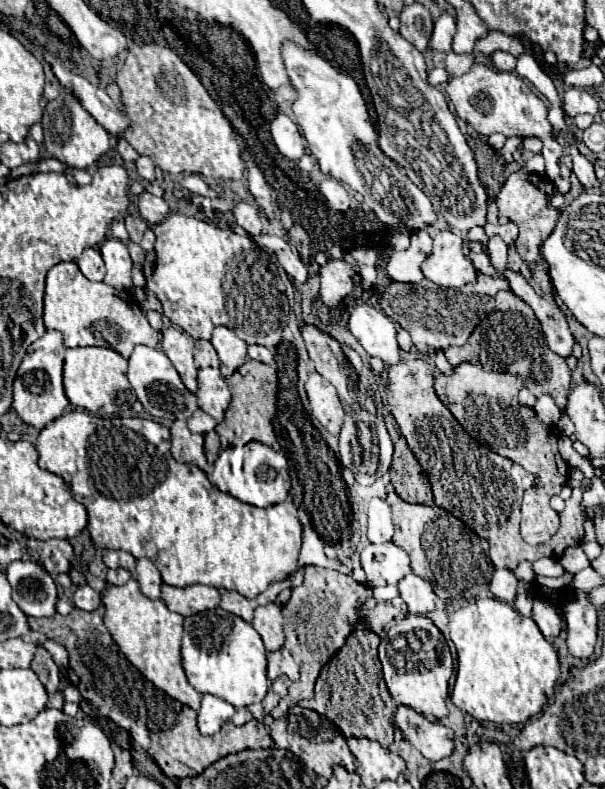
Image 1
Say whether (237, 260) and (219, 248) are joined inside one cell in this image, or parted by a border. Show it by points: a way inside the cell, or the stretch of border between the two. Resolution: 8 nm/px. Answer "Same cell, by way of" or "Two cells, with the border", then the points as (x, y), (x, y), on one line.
Same cell, by way of (223, 256)

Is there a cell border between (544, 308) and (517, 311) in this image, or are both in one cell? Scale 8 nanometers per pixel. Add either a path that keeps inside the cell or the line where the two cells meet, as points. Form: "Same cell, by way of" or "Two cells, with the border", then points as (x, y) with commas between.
Two cells, with the border (510, 290), (535, 312), (549, 349), (565, 359)

